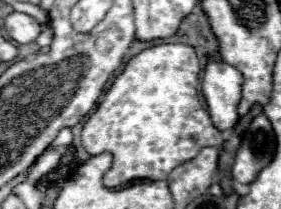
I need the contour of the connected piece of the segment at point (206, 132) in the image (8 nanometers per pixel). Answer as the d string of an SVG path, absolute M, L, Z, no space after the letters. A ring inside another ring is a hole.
M163 43L135 55L115 79L95 113L81 131L83 149L89 155L111 153L113 167L103 185L117 189L131 181L167 179L181 163L193 159L203 147L221 147L225 133L219 131L199 101L199 59L191 45Z

